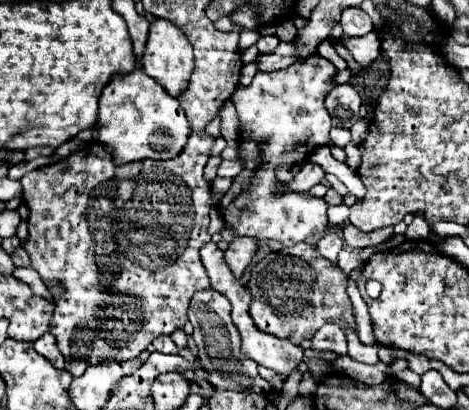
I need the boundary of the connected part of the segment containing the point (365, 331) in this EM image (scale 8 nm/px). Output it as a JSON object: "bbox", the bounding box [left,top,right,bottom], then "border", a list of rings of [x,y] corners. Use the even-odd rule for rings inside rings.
{"bbox":[348,280,374,344],"border":[[[354,280],[348,282],[348,296],[350,296],[352,304],[354,304],[354,316],[356,316],[356,324],[358,324],[358,338],[360,338],[360,342],[374,344],[374,334],[372,334],[372,322],[370,322],[368,306],[362,300]]]}

